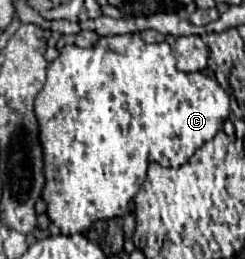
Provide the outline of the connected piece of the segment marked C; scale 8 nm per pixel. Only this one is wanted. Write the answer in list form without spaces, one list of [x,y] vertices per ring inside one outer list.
[[[123,34],[99,38],[95,48],[65,46],[59,58],[47,66],[45,86],[35,98],[35,116],[45,154],[47,216],[63,234],[85,234],[95,220],[125,214],[127,204],[145,182],[151,162],[177,168],[209,142],[229,116],[229,98],[213,78],[201,72],[179,72],[167,42],[147,44],[139,34]]]

